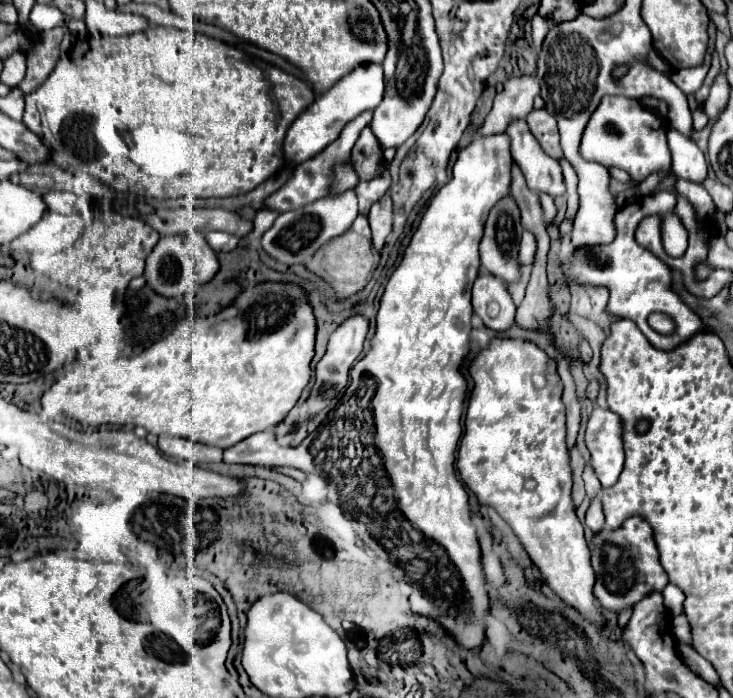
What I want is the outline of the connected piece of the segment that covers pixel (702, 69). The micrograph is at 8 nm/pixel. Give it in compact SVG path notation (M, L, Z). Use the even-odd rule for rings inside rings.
M710 20L710 24L708 24L708 34L709 41L704 64L696 66L696 68L682 68L682 70L676 70L676 72L672 74L672 82L674 82L684 94L694 94L694 92L702 86L704 78L706 78L706 74L708 74L708 70L710 70L712 53L715 50L716 42L716 26L714 26L712 20Z

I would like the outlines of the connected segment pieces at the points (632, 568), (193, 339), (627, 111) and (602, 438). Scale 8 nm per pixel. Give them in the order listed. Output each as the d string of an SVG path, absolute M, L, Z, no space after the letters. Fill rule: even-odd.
M628 518L618 530L602 530L592 542L592 566L596 572L594 594L602 608L622 612L632 608L644 596L662 592L668 576L658 562L658 550L652 540L652 528L642 518Z
M264 282L264 284L256 284L256 288L248 288L248 292L244 292L244 296L240 296L240 300L236 300L236 304L230 304L228 308L220 310L218 314L212 314L208 318L188 318L188 320L180 320L176 324L176 328L160 342L152 344L150 348L146 348L144 352L140 352L134 358L122 358L118 362L114 362L112 366L98 366L94 368L88 376L84 376L78 386L74 388L74 392L66 398L62 410L66 416L76 418L78 422L86 424L86 426L100 426L100 424L120 424L120 426L144 426L148 432L152 434L170 434L170 436L182 436L194 442L204 442L210 446L218 446L218 448L228 448L238 444L240 440L268 428L268 426L276 426L278 422L282 422L286 418L286 414L296 406L296 402L302 396L302 390L306 388L306 384L310 382L312 376L312 368L310 362L314 358L314 344L316 344L316 316L314 316L314 308L308 300L308 294L292 282Z
M604 96L592 120L584 128L580 142L580 156L602 164L606 170L626 170L636 184L646 180L654 172L666 172L672 166L670 150L666 142L666 120L644 108L638 100L624 96Z
M586 434L586 446L590 450L590 464L602 488L614 486L624 464L622 434Z

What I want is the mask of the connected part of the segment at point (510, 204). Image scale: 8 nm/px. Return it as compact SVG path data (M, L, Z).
M504 196L504 200L498 200L492 206L492 212L488 214L488 220L484 224L484 236L480 240L480 270L486 274L494 274L502 278L506 284L518 280L520 266L516 264L516 250L518 250L518 238L522 234L520 228L520 212L512 196Z

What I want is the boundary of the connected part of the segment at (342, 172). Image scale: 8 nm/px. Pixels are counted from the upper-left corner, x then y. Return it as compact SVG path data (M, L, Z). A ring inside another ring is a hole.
M352 164L334 168L334 190L332 190L334 194L350 190L350 188L356 188L356 184L358 184L358 176L356 176Z

